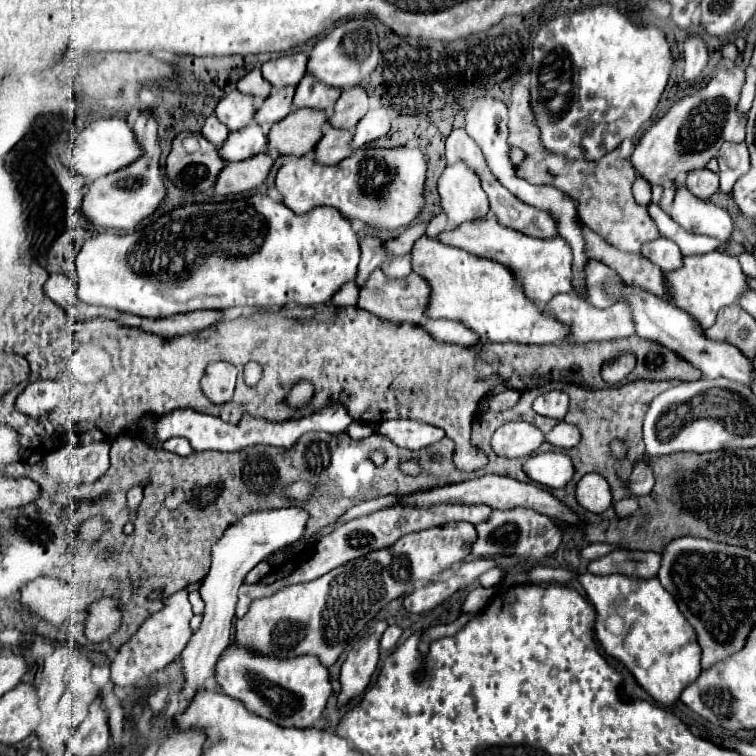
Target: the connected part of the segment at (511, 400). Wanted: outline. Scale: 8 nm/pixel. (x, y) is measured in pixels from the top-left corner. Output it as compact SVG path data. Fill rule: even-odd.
M508 388L504 392L500 392L498 396L492 396L490 398L490 410L494 412L502 412L502 410L510 410L512 406L518 404L518 398L522 396L520 390L514 390L514 388Z

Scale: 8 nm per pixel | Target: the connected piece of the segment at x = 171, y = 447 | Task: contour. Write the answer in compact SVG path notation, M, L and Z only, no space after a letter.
M170 438L162 444L162 448L168 450L168 452L174 452L178 456L192 454L192 446L190 446L190 442L186 442L186 438Z

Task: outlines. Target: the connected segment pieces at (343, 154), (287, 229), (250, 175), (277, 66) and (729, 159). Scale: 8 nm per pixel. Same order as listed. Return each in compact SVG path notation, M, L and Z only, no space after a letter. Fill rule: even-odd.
M326 126L324 136L318 142L314 154L322 164L338 164L340 160L344 160L352 154L350 142L352 142L352 134L348 130L338 130L338 128Z
M254 194L234 202L188 204L160 216L156 222L132 234L92 236L78 252L76 268L78 296L82 302L122 310L142 318L168 318L180 312L184 314L205 308L226 310L234 306L282 308L288 304L326 304L340 290L340 286L356 280L358 262L358 236L352 232L350 222L336 208L318 206L308 214L294 214L266 194ZM182 232L196 232L190 236L190 244ZM182 268L188 268L188 276L184 280Z
M258 154L242 162L228 162L226 168L220 172L214 188L220 196L240 194L258 188L268 178L272 164L274 160L268 154Z
M306 52L286 54L262 64L262 76L272 86L298 86L306 72Z
M724 144L717 159L720 162L719 189L730 194L734 182L750 170L748 148L744 144Z

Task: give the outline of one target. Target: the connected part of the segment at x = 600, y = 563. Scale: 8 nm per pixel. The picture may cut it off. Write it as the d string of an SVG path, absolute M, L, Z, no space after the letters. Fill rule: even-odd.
M616 550L608 556L592 560L588 572L596 576L610 576L610 574L624 574L636 576L640 580L656 578L660 570L662 554L656 552L638 552L638 550Z

